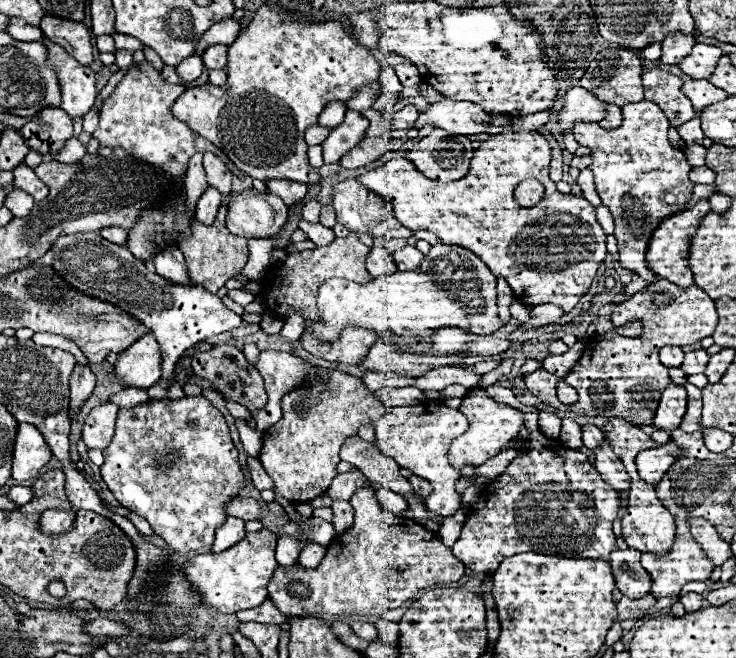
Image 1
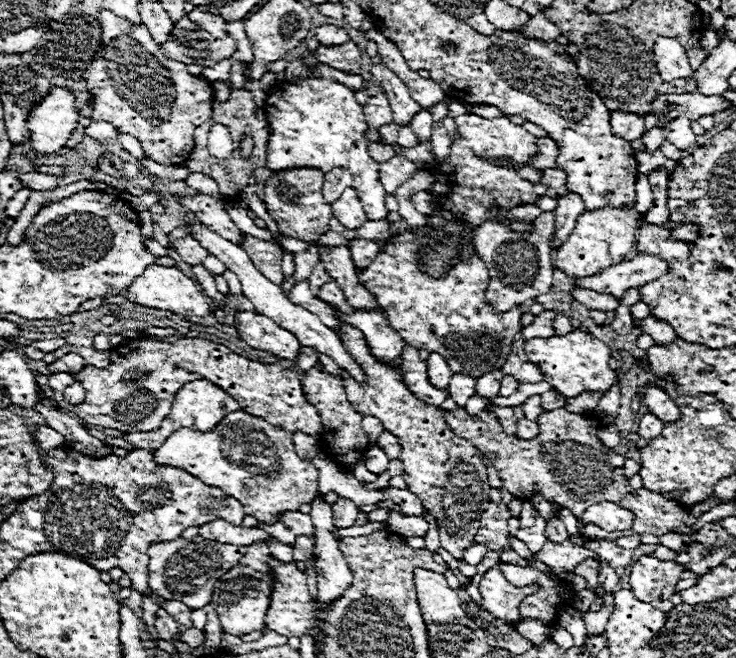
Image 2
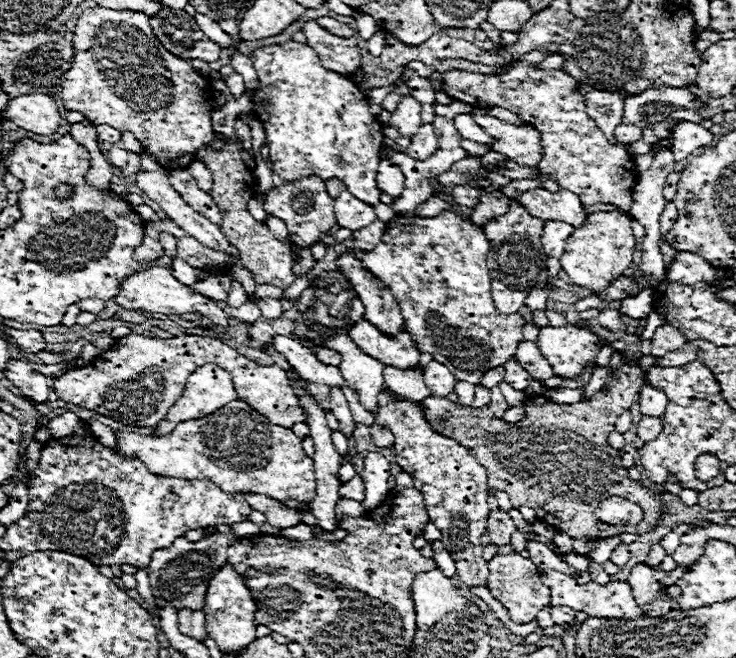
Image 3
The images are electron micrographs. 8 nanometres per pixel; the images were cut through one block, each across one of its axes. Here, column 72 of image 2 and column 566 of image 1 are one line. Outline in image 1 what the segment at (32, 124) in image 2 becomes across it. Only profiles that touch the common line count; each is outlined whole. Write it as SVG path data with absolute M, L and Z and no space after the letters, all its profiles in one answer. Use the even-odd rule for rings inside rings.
M574 86L564 98L564 110L558 114L558 124L562 130L568 130L576 122L596 123L606 118L606 104L586 88Z

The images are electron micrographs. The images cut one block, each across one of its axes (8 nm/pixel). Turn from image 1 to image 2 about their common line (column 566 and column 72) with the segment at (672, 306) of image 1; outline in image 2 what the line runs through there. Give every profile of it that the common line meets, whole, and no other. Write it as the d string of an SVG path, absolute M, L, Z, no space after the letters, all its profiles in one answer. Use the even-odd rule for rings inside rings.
M142 338L128 340L112 350L112 364L106 370L86 366L78 374L58 372L48 376L48 386L54 390L52 398L64 410L74 412L86 424L96 424L102 428L116 428L120 432L152 432L160 428L162 420L168 416L176 392L194 378L210 380L224 388L244 412L260 416L278 428L288 432L304 432L314 438L322 432L322 422L318 412L306 402L298 376L280 364L260 364L242 358L222 344L214 344L202 338L180 338L174 344ZM80 382L86 390L82 404L72 406L64 400L62 392L66 386Z

